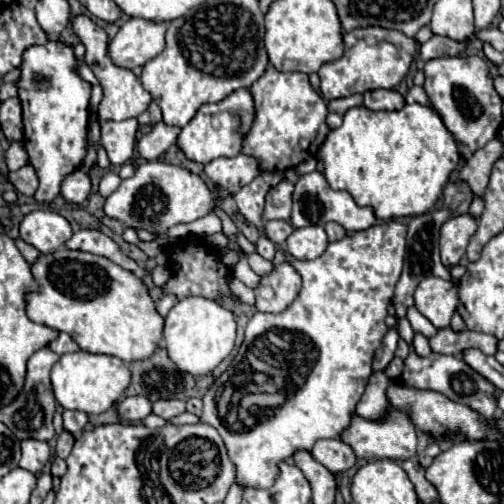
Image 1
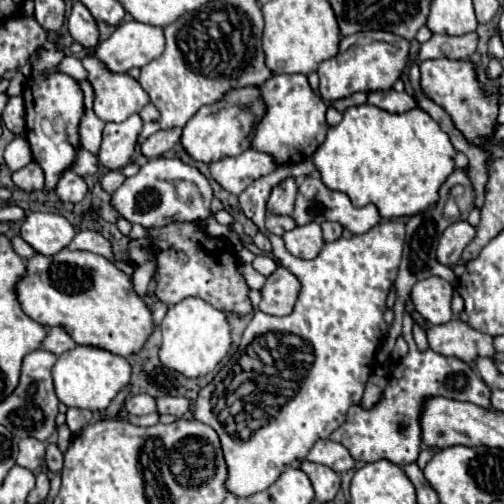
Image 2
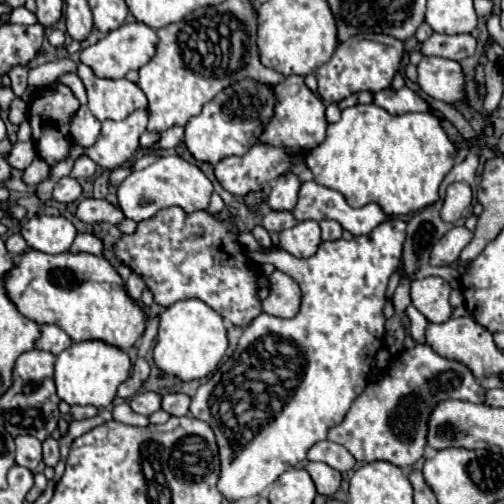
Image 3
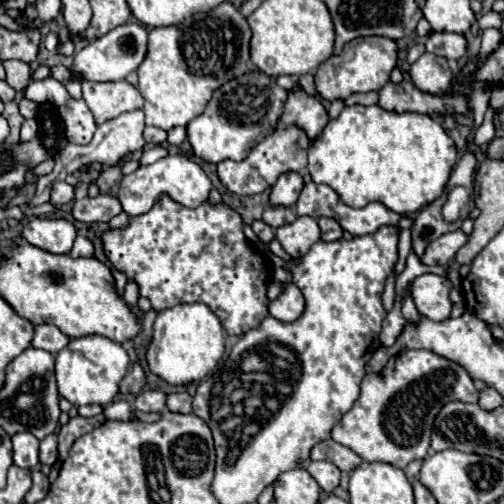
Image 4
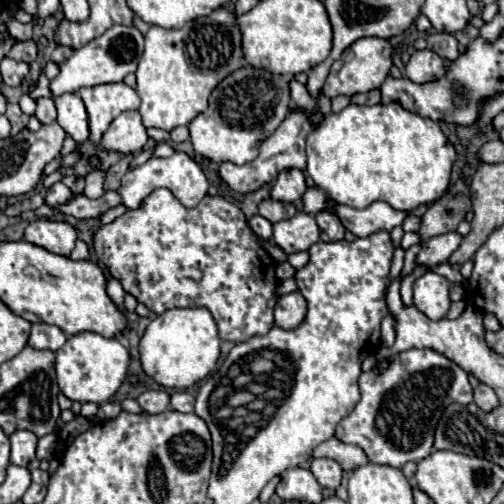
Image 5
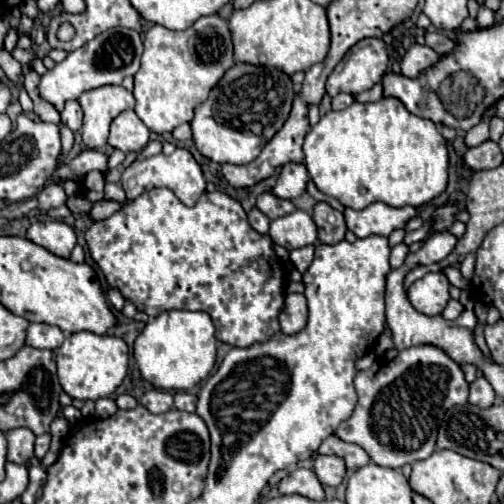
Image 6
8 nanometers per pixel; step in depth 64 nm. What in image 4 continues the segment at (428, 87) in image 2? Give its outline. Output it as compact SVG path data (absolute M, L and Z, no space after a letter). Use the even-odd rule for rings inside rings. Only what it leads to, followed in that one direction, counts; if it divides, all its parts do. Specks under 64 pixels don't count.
M424 52L412 66L410 66L410 78L412 82L430 94L444 94L450 90L454 72L448 66L446 58L440 58L436 54Z

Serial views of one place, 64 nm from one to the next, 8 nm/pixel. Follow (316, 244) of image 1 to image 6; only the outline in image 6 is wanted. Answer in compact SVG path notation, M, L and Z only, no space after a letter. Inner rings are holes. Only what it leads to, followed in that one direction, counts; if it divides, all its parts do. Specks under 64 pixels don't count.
M296 210L272 220L268 234L274 244L284 246L286 250L316 244L316 224L312 224L312 216L304 210Z

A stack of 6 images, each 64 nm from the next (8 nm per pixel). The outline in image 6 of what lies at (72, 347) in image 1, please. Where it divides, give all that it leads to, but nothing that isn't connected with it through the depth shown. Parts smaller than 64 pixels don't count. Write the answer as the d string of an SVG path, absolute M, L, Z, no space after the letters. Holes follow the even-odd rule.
M30 322L26 330L26 344L32 348L48 348L56 350L64 342L64 332L58 326L50 324L36 324Z

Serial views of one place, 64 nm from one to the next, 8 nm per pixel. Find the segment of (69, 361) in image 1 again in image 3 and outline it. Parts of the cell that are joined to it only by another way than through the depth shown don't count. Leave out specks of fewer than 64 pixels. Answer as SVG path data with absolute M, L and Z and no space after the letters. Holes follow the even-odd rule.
M84 340L84 342L72 342L70 348L60 352L56 356L56 368L54 368L54 382L58 388L60 400L74 404L92 404L96 408L106 408L116 398L116 388L122 384L132 370L132 362L124 350L118 346L112 346L102 340Z

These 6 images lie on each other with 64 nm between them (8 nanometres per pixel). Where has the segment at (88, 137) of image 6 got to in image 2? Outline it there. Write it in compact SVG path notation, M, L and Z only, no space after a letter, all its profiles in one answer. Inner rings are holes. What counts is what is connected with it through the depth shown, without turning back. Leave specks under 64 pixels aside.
M88 54L82 60L88 72L88 82L94 88L94 112L104 122L122 122L132 114L138 114L148 102L148 94L128 74L108 72L100 60L92 60Z

